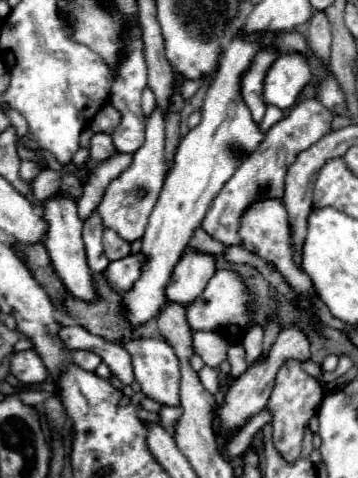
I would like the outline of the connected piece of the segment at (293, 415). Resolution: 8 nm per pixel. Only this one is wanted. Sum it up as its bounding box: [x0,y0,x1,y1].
[266,359,324,461]

